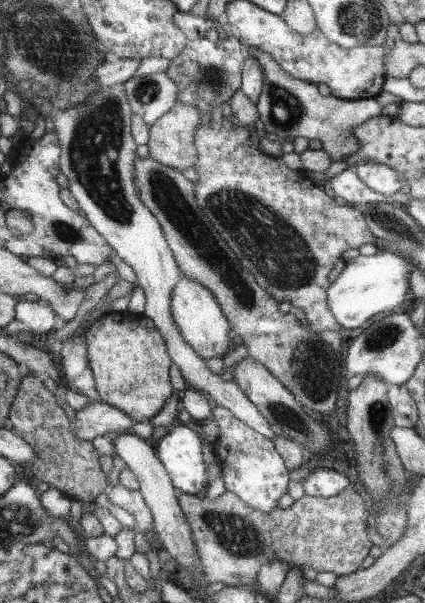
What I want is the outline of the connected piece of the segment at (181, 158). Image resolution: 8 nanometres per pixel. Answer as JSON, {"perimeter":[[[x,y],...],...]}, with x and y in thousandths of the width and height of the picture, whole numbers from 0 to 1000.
{"perimeter":[[[409,171],[348,212],[348,259],[405,280],[431,282],[459,272],[456,222],[468,206],[468,182],[447,172]]]}

